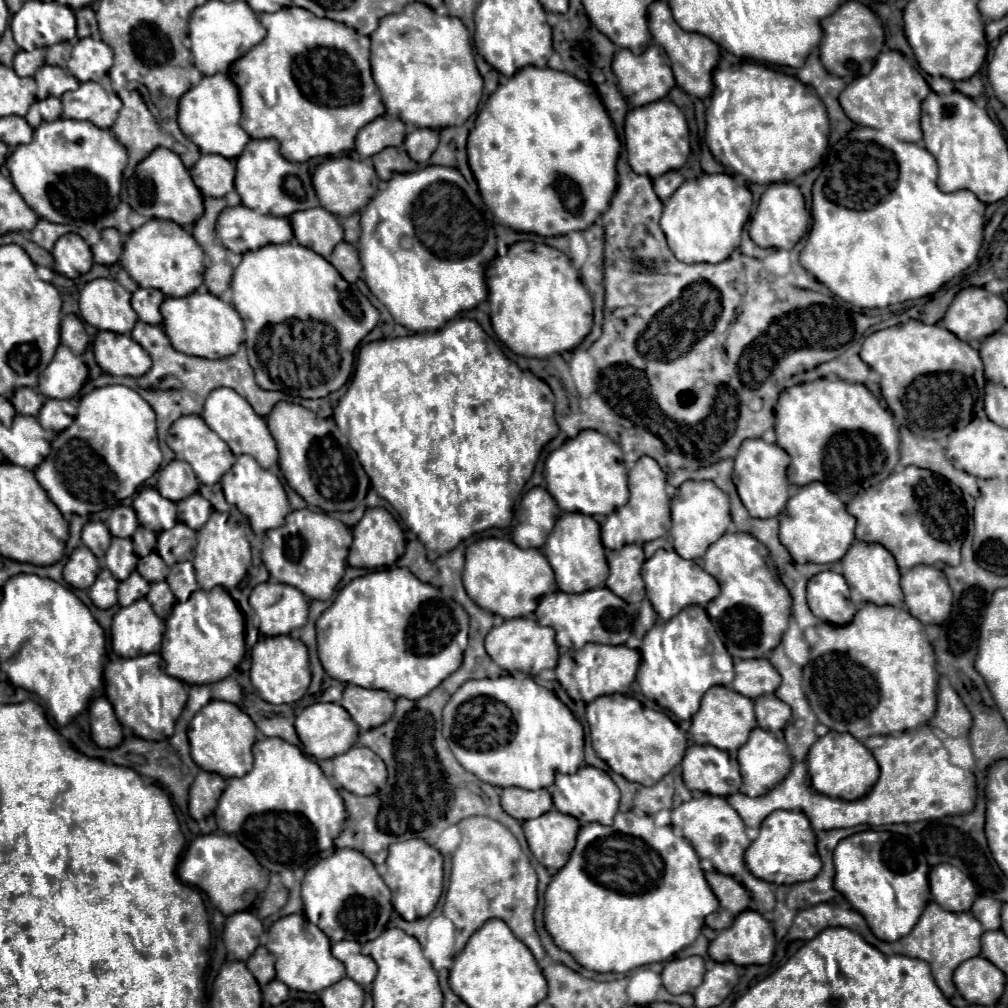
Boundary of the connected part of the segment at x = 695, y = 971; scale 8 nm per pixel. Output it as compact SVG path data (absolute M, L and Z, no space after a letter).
M688 956L688 958L674 958L666 962L662 970L662 984L670 994L684 994L694 992L702 984L704 978L704 960L702 956Z

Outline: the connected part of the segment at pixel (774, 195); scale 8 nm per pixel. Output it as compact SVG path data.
M780 182L780 184L770 184L766 192L760 196L760 202L756 206L756 212L750 220L750 238L760 246L760 248L784 248L792 250L794 244L806 234L810 224L810 214L806 212L804 206L804 196L798 186L790 182Z

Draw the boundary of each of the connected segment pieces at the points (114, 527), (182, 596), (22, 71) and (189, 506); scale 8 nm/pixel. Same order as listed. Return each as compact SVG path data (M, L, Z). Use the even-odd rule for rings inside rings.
M116 506L106 520L106 526L112 536L118 538L130 538L138 530L138 520L134 514L134 508L130 506Z
M190 562L174 564L170 568L170 574L168 574L166 582L168 582L168 586L172 588L172 592L176 596L176 604L186 602L188 596L192 596L194 590L202 590L196 584L196 572L194 572L194 566Z
M36 48L32 52L20 50L14 58L14 72L18 76L34 76L36 70L44 64L44 58L46 58L46 52L42 48Z
M198 492L178 502L178 520L194 530L198 530L208 520L210 512L212 512L212 504Z

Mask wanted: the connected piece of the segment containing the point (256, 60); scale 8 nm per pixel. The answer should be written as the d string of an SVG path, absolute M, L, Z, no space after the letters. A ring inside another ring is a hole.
M296 6L282 8L274 14L260 14L258 20L268 32L266 38L260 44L256 44L252 50L248 50L242 58L238 58L228 72L228 76L232 78L232 82L240 90L240 98L242 98L242 122L240 124L242 124L242 128L248 132L250 138L276 138L276 140L280 140L280 152L284 152L284 156L288 156L288 160L292 160L292 162L306 162L314 156L334 156L334 154L352 152L358 130L364 124L372 122L376 116L382 116L386 112L382 98L380 98L380 90L376 88L372 74L370 74L370 40L366 36L356 34L352 28L344 28L344 24L336 24L334 20L328 20L328 18L318 18L312 12L308 12L304 8L296 8Z

